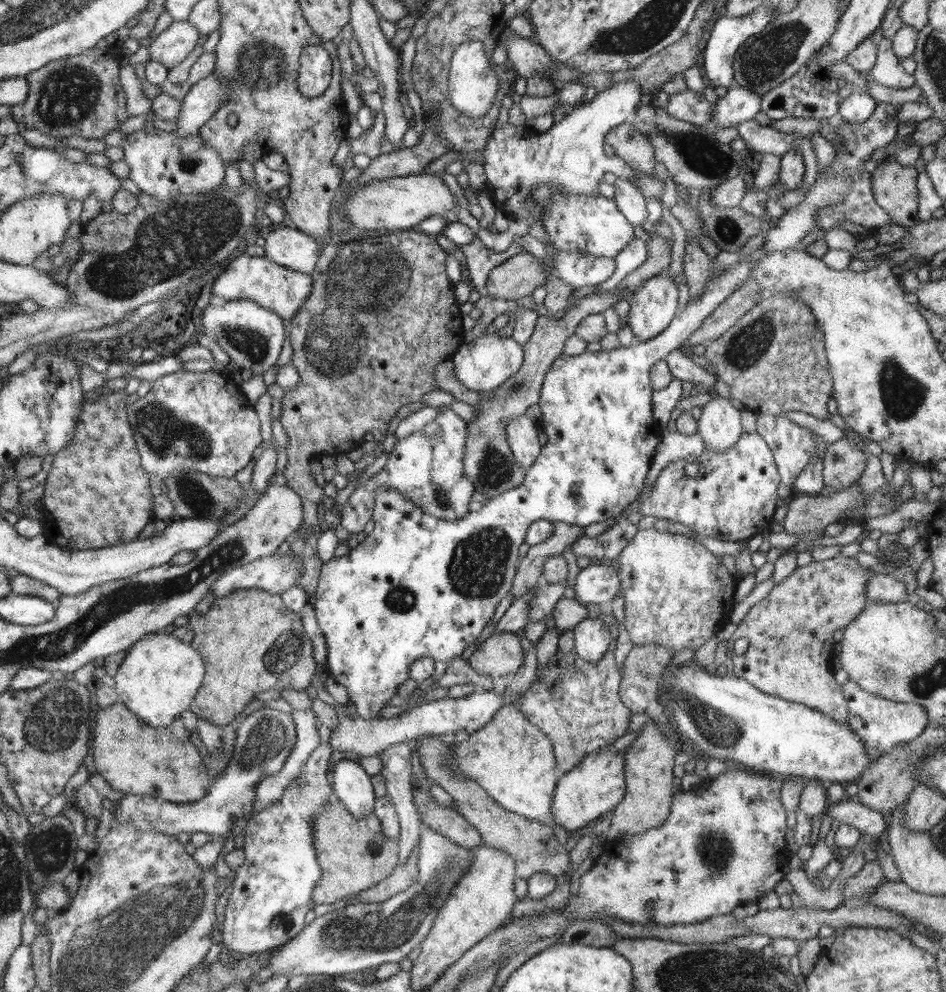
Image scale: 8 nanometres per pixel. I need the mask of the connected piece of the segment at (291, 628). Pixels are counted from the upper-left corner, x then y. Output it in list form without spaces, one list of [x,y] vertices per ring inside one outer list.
[[[262,588],[236,589],[225,597],[216,598],[205,614],[190,611],[187,615],[187,626],[194,632],[191,645],[198,650],[205,666],[202,686],[190,704],[190,710],[202,720],[216,726],[226,726],[234,723],[235,717],[248,702],[254,700],[258,692],[270,688],[305,691],[311,685],[317,665],[313,657],[314,649],[302,626],[301,616],[284,606],[281,595],[270,594]]]

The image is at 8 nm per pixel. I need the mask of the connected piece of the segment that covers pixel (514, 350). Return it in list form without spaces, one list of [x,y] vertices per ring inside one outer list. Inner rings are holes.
[[[496,333],[480,334],[472,342],[463,341],[458,348],[459,350],[451,358],[451,361],[454,362],[456,377],[470,391],[476,393],[482,391],[482,395],[506,383],[518,373],[524,363],[523,345],[518,344],[512,338],[501,338]]]

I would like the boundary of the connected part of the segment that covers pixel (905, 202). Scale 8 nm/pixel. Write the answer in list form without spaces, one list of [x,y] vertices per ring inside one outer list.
[[[887,159],[871,172],[873,197],[885,210],[892,223],[911,229],[920,222],[918,218],[917,172],[914,167],[899,166]]]

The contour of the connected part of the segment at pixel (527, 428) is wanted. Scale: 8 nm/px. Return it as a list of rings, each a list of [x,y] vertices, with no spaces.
[[[526,416],[511,419],[506,426],[507,442],[512,449],[516,462],[526,470],[534,464],[542,444],[538,439],[539,424]]]

